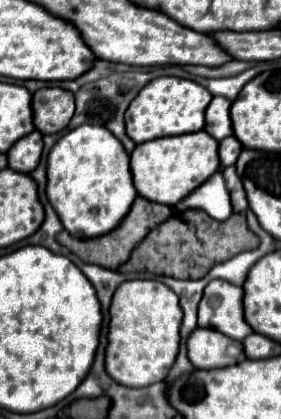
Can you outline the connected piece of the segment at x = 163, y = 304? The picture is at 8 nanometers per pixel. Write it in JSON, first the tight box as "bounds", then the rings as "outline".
{"bounds":[106,280,180,388],"outline":[[[130,280],[118,286],[110,316],[106,372],[128,388],[144,388],[166,380],[180,350],[180,298],[158,280]]]}

